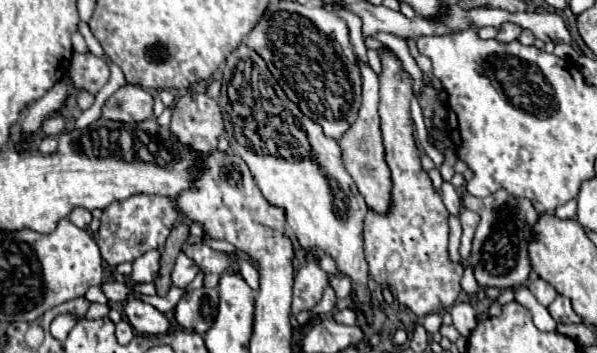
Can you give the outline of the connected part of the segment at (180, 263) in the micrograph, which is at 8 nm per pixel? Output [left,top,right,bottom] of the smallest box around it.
[171,252,197,290]

